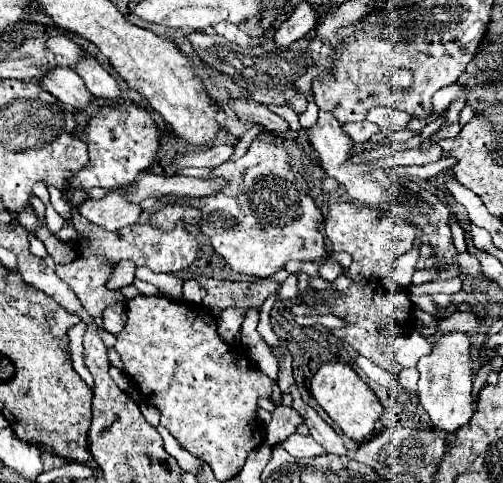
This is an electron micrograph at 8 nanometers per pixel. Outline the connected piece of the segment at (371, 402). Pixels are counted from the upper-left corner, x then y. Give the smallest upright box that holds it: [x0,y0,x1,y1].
[308,362,382,442]

